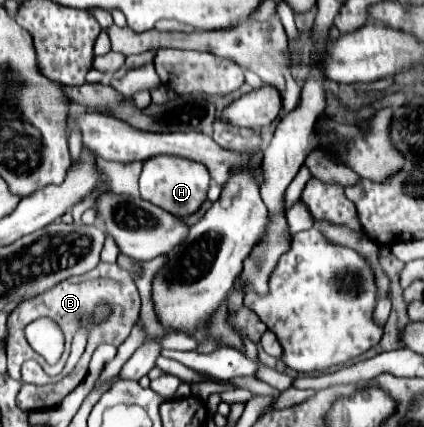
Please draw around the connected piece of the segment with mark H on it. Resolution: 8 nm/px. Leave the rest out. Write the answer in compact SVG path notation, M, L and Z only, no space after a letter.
M155 155L143 163L139 189L143 199L169 211L171 215L179 215L181 219L185 219L193 215L207 199L209 181L211 177L207 167L203 167L203 163L197 163L185 157L175 157L175 155Z

